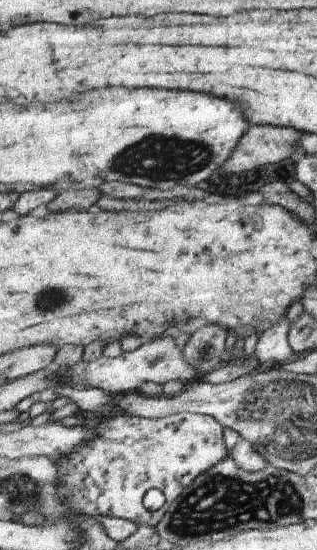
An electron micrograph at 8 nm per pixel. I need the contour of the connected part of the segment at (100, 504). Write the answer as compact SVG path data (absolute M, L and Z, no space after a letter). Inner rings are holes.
M181 413L163 420L149 420L122 414L105 420L97 430L98 438L57 461L61 466L59 496L67 502L67 506L71 506L71 510L87 515L124 518L141 526L149 524L158 527L173 503L179 500L180 494L183 494L201 474L209 472L213 466L217 466L219 462L229 458L229 454L233 454L233 450L229 450L227 446L225 426L214 416L201 413ZM153 488L161 490L167 498L166 504L156 511L147 510L143 504L145 494L149 494L149 490Z

